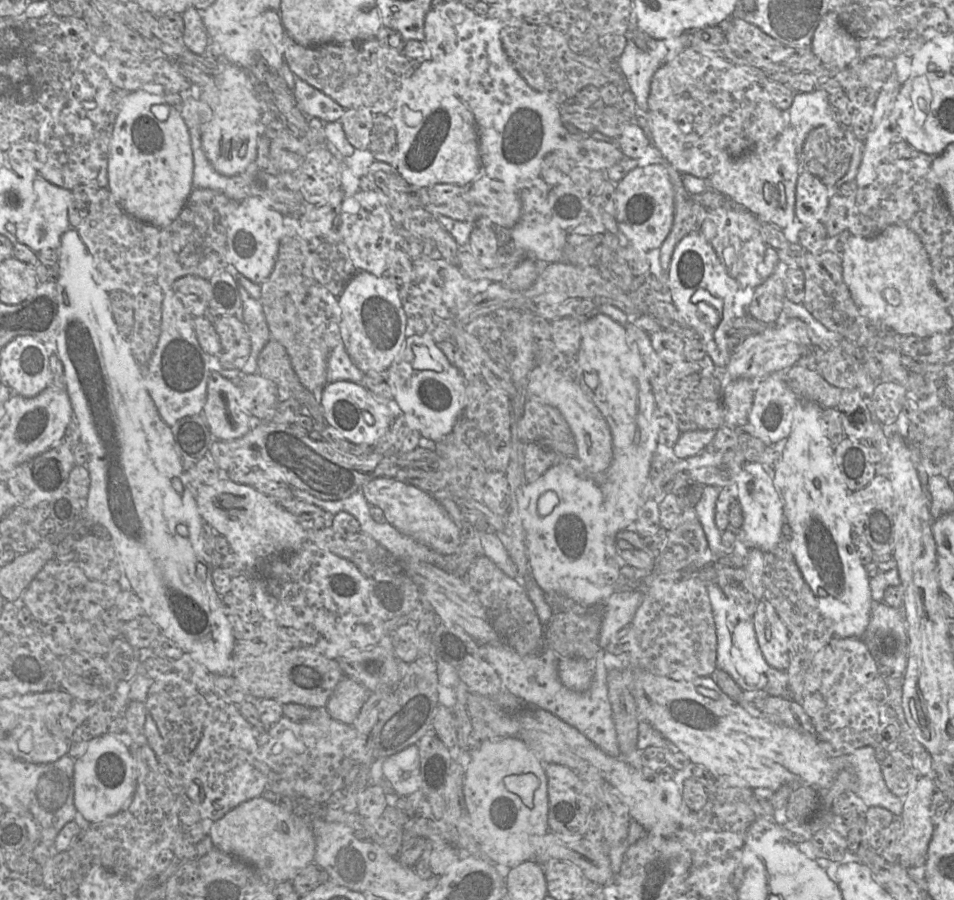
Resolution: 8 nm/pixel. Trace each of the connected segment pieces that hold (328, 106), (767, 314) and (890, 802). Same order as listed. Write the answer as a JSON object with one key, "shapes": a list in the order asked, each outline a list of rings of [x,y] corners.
{"shapes":[[[[300,78],[295,79],[294,99],[308,117],[316,117],[325,123],[340,121],[345,109],[334,99]]],[[[779,261],[773,274],[754,289],[748,315],[764,324],[773,325],[781,320],[786,300],[785,275],[788,266]]],[[[864,746],[855,750],[851,754],[830,758],[830,762],[832,766],[836,766],[838,774],[829,788],[822,790],[822,810],[830,810],[833,802],[841,794],[853,792],[863,800],[867,807],[879,806],[889,810],[893,815],[901,815],[904,799],[894,795],[886,786],[881,771],[881,762],[877,760],[873,746]]]]}

